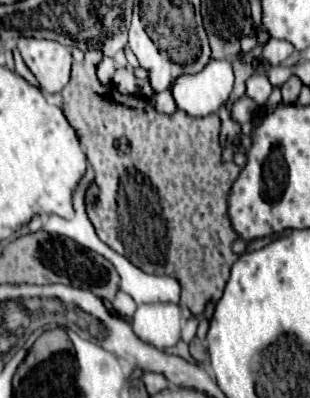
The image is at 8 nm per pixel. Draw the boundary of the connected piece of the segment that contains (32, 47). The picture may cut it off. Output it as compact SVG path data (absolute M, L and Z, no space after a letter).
M20 37L18 51L46 93L64 89L72 67L72 53L68 47L48 39Z

